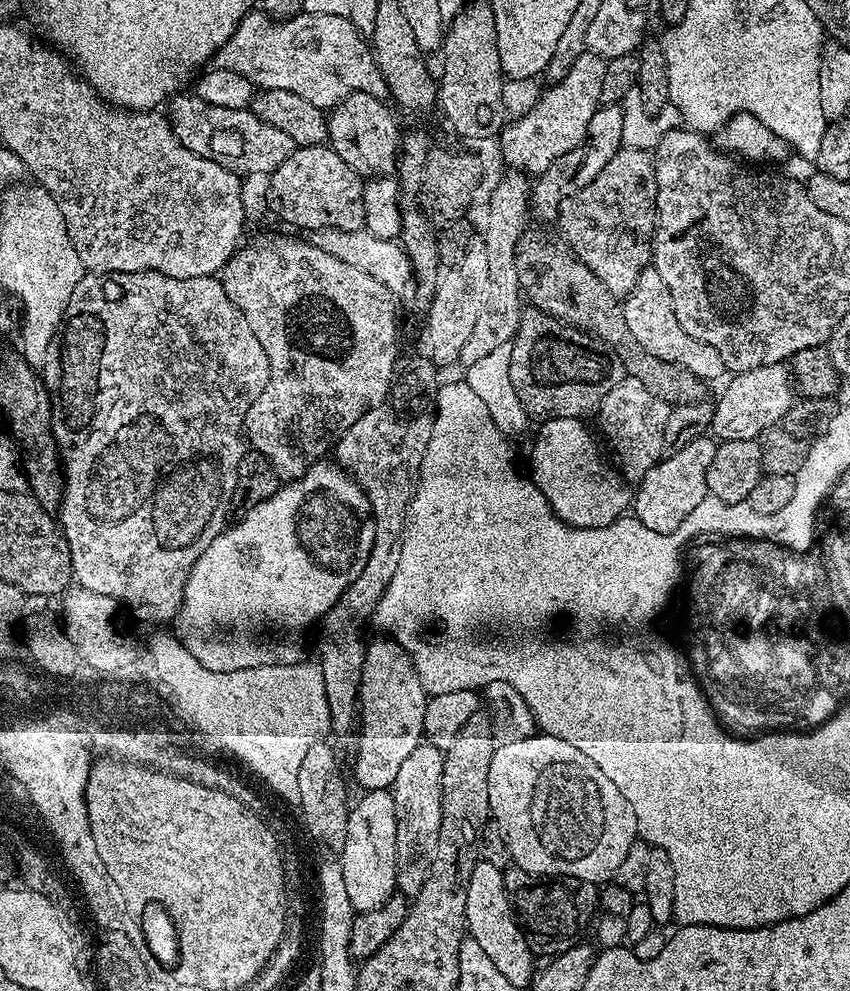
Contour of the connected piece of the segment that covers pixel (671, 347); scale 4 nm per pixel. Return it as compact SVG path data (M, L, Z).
M650 266L642 272L634 290L629 296L623 297L622 303L626 314L626 326L630 326L630 334L634 334L642 350L654 354L654 358L662 358L662 362L674 362L690 370L690 374L705 382L725 375L722 354L718 354L714 346L706 346L698 338L686 334L682 326L678 326L678 318L672 309L670 290L666 282L662 282L662 274L658 274L655 266Z

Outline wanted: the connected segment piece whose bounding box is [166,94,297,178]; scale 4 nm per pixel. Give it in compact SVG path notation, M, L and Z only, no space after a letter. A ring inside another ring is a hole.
M177 94L172 97L166 108L168 121L172 124L174 134L186 150L194 150L202 158L210 158L218 162L218 166L226 166L226 170L235 172L241 178L247 176L267 177L297 146L294 141L278 126L270 126L262 122L248 108L226 109L202 101L195 94Z

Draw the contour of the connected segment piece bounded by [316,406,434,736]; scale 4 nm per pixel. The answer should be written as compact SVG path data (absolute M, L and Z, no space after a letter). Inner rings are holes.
M381 406L362 414L362 418L358 418L358 422L354 422L334 445L335 463L364 491L372 507L372 519L376 522L376 541L367 566L318 624L320 641L316 644L316 652L320 655L318 663L330 706L331 731L340 736L348 731L351 733L358 724L360 675L366 647L364 623L373 619L386 586L390 586L390 578L394 578L394 570L398 570L400 541L420 481L422 458L426 446L430 446L433 423L433 417L428 414L401 418L391 407Z

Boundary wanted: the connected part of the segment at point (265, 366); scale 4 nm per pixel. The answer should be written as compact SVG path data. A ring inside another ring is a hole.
M109 272L107 274L85 274L80 279L78 286L74 286L74 294L70 294L70 302L64 311L64 319L61 320L59 328L52 335L52 341L46 350L46 362L42 369L44 386L48 389L48 397L52 403L52 433L56 439L56 446L60 449L60 463L64 466L64 499L61 500L58 509L58 523L70 546L72 578L79 587L92 590L94 594L106 594L121 605L129 604L130 607L140 611L142 619L153 620L156 624L162 623L163 620L175 621L177 619L180 605L184 603L184 587L194 570L194 564L198 562L198 558L202 558L202 554L208 549L210 542L214 542L214 538L218 538L229 523L228 507L233 507L234 504L232 495L238 482L238 466L246 451L244 419L250 406L256 404L258 394L262 394L262 390L266 390L269 378L270 358L266 358L266 350L262 350L262 342L258 342L254 330L250 330L250 322L246 322L246 314L242 314L242 310L238 310L238 306L234 306L234 302L230 302L223 283L216 276L170 278L166 274L157 272Z

